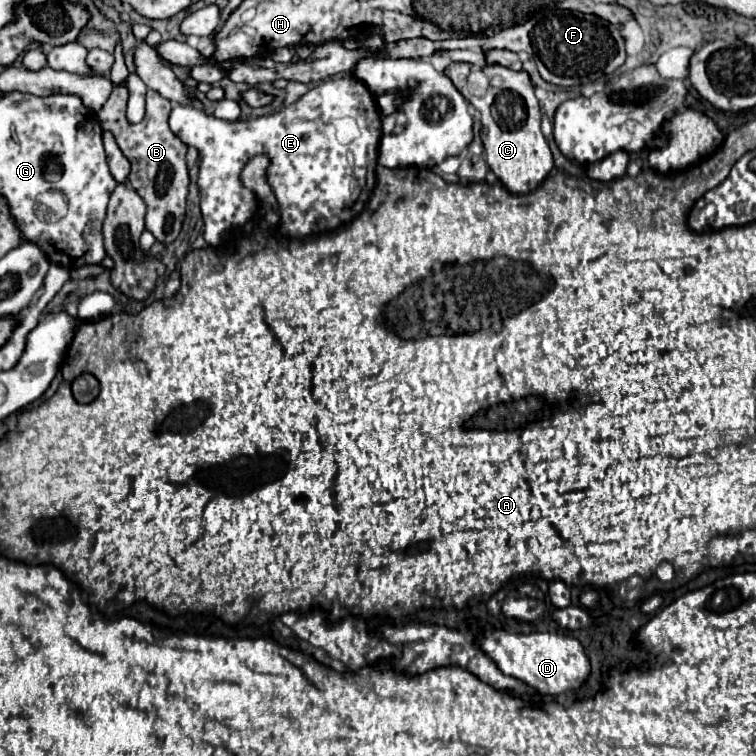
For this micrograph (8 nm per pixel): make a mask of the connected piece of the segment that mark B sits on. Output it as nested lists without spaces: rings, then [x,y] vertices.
[[[119,84],[113,88],[103,108],[97,112],[97,118],[103,130],[113,132],[121,152],[131,162],[129,184],[147,204],[145,230],[149,230],[157,238],[157,242],[169,244],[179,236],[185,218],[185,198],[189,192],[189,172],[185,154],[189,146],[169,130],[167,116],[171,112],[171,102],[167,102],[167,98],[163,98],[161,94],[155,94],[155,90],[147,90],[147,112],[139,124],[127,122],[125,106],[127,106],[127,86]]]

